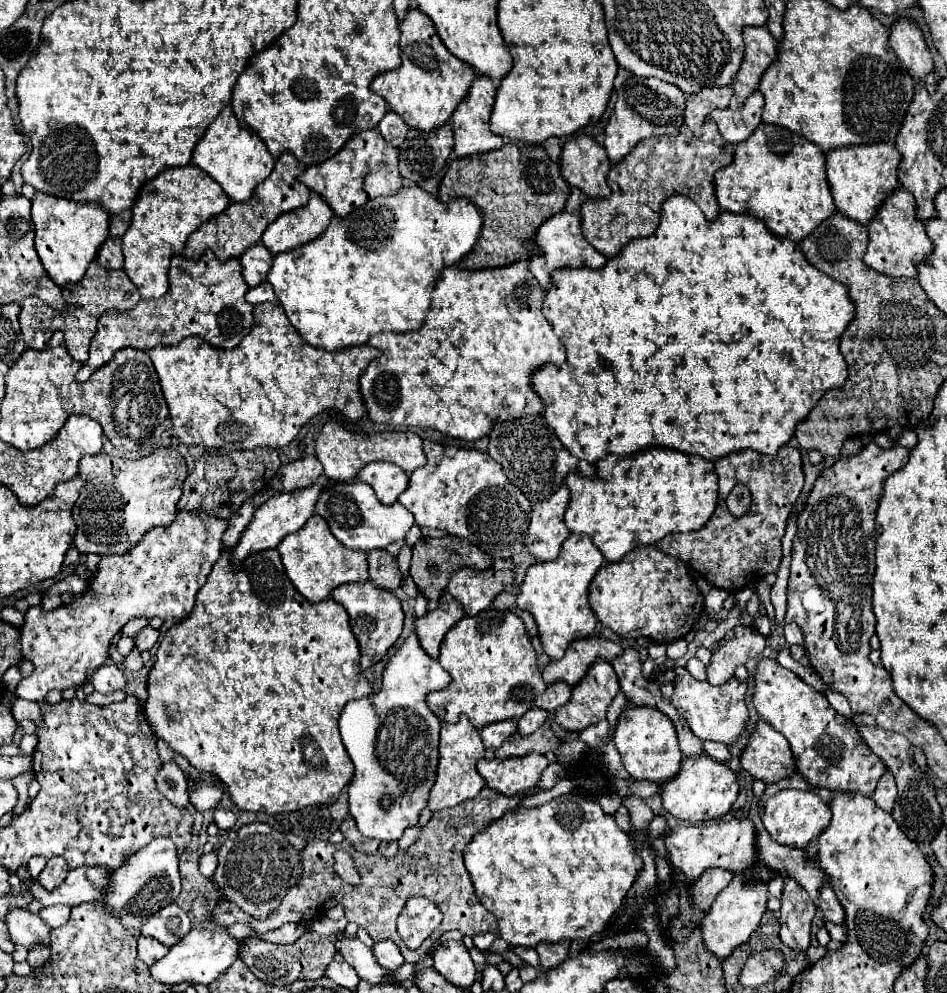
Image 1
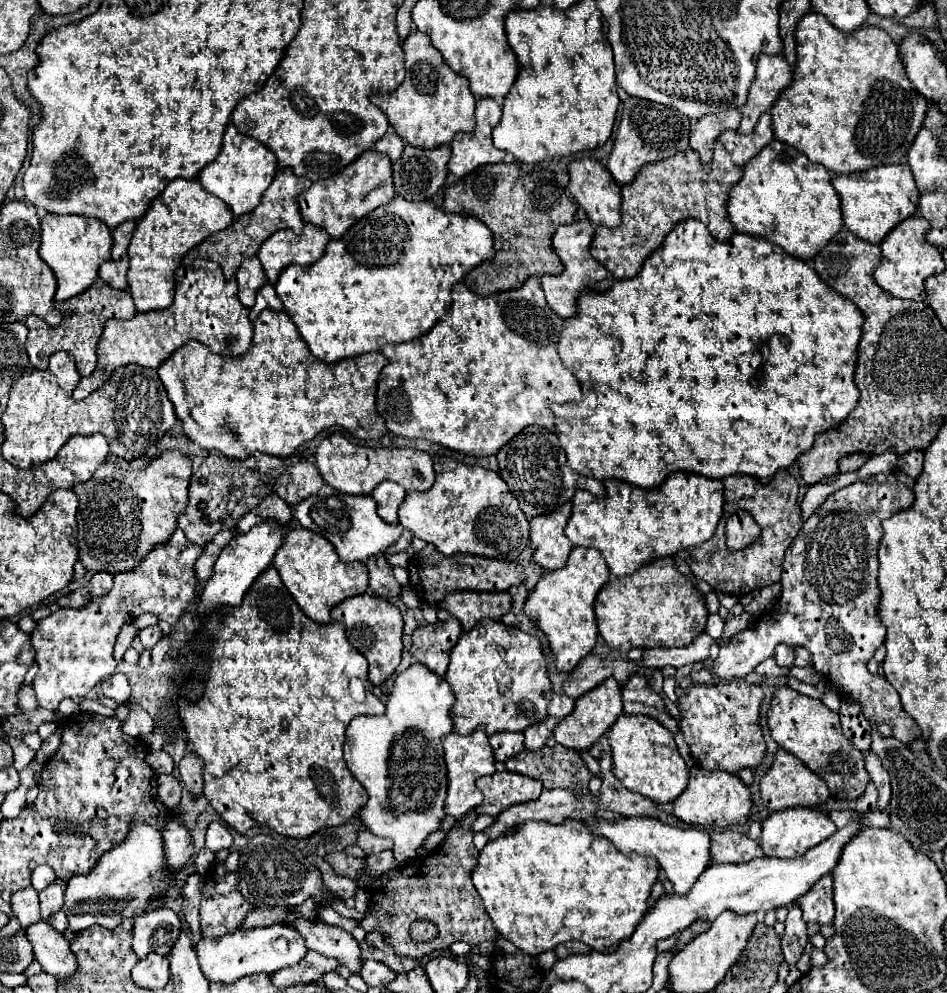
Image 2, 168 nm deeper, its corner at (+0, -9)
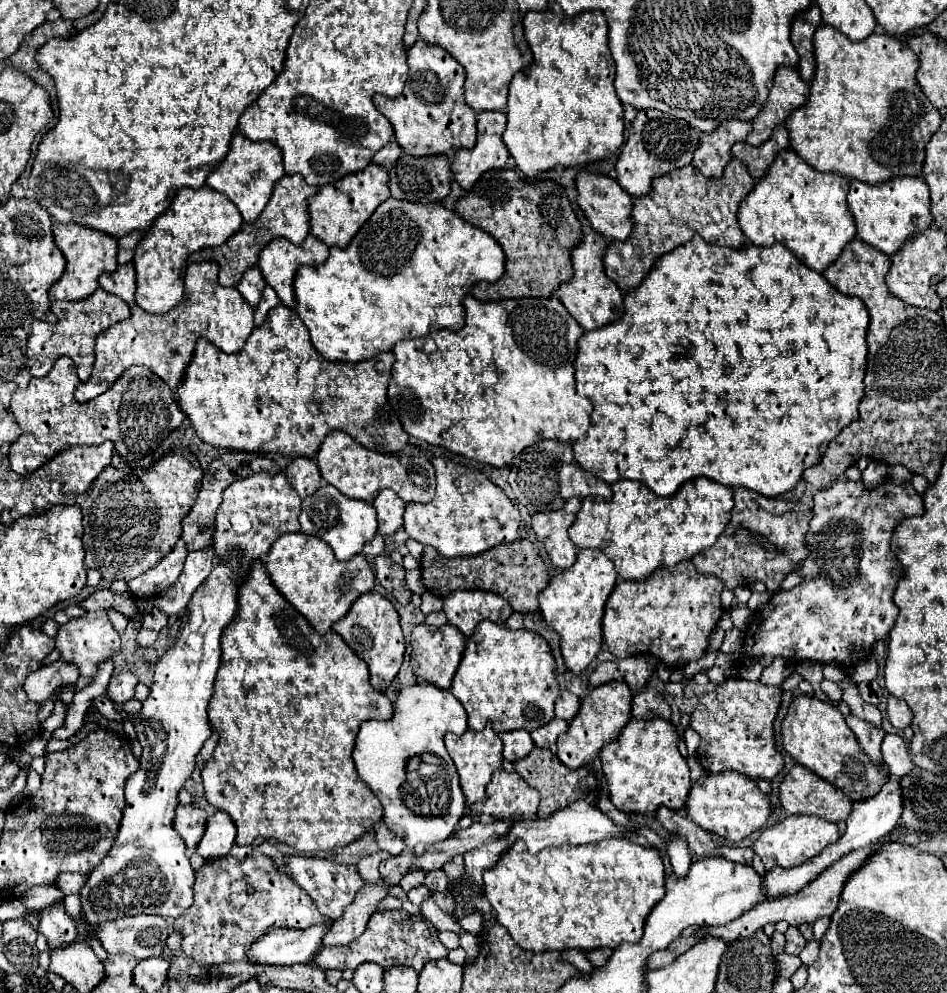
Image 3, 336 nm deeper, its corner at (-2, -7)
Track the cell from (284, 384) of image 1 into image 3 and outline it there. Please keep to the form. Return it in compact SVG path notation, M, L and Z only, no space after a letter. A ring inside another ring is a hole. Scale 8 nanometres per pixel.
M278 305L270 309L264 325L256 327L244 349L228 355L206 339L196 343L194 357L186 369L184 383L178 387L180 409L192 421L196 435L214 445L244 453L278 453L286 457L312 457L332 429L354 437L362 447L378 453L398 453L408 443L408 433L388 403L388 381L394 363L392 353L380 353L374 359L358 363L326 361L308 339L308 329L294 309Z

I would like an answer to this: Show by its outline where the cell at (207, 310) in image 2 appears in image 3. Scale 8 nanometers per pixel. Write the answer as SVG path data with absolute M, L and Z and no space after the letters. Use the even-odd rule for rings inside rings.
M216 261L192 263L186 269L184 297L172 311L164 315L148 315L136 305L132 307L132 315L128 319L98 333L92 375L86 383L78 385L74 395L80 403L92 401L94 397L106 393L114 385L114 381L132 365L148 367L172 389L172 393L176 393L178 385L184 381L182 377L186 373L186 367L192 361L196 341L204 337L226 353L238 353L242 351L246 339L254 329L252 315L254 309L242 299L238 289L222 287L218 283Z

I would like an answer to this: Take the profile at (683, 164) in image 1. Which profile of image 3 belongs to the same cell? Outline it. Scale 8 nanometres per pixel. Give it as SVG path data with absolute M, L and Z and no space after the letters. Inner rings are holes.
M732 159L726 165L724 177L720 179L706 179L694 165L654 179L652 193L634 199L632 235L624 243L614 241L612 245L608 245L608 251L604 255L606 275L622 291L632 291L642 283L658 257L670 253L678 245L688 243L694 235L702 235L710 245L742 249L746 237L738 225L738 205L752 189L754 179L740 159Z

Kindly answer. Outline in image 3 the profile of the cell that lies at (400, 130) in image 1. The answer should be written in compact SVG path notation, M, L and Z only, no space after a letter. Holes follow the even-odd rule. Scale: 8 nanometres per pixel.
M392 139L386 147L382 147L382 149L374 155L374 163L376 163L376 165L382 165L382 167L390 167L390 165L394 165L394 161L398 161L400 155L402 155L402 149L400 149L400 145Z

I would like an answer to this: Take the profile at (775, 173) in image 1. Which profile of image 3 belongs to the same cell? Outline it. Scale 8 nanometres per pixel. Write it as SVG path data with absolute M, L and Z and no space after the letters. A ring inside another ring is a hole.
M786 149L784 153L778 153L776 161L770 165L768 175L756 183L754 191L746 197L746 201L740 203L738 211L738 221L744 231L744 235L750 239L752 245L758 247L770 247L774 243L782 243L786 249L790 249L806 267L824 273L828 265L832 265L846 243L856 237L856 227L854 227L854 217L848 209L848 195L850 189L850 179L846 179L840 173L822 173L810 167L796 151Z

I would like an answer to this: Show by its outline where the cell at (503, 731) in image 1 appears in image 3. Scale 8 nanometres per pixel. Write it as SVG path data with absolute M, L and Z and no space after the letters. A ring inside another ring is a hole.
M526 729L500 733L500 739L504 743L504 759L508 759L512 763L530 755L530 751L534 749L534 741L532 741L530 733L526 733Z

